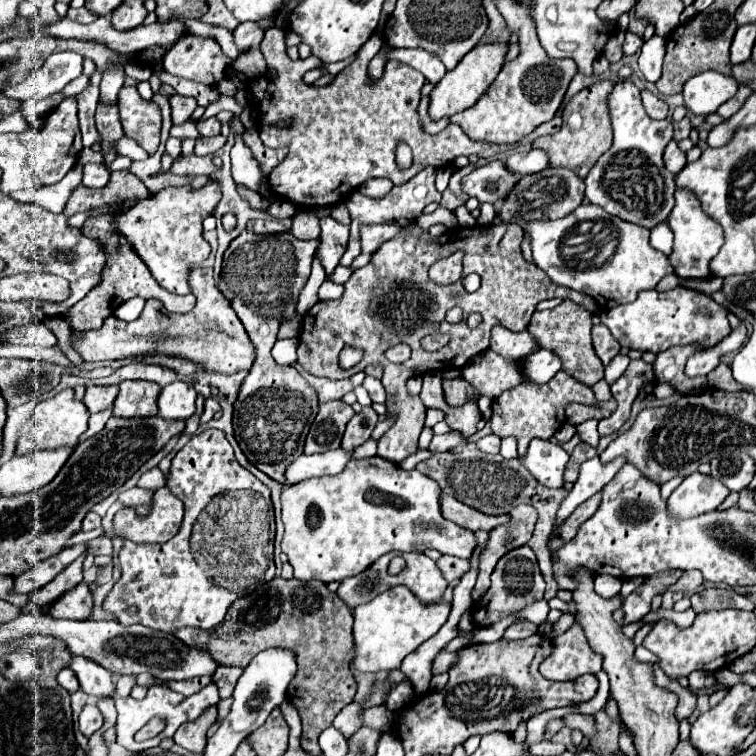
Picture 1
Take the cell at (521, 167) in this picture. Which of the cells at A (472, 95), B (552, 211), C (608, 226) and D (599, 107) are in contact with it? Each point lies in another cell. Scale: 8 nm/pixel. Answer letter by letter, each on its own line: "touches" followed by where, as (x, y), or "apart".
A: apart
B: touches (535, 172)
C: apart
D: touches (543, 150)

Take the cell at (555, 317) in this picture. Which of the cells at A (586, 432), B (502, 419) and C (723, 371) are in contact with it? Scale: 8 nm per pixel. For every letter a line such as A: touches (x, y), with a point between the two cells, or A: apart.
A: apart
B: touches (575, 378)
C: apart

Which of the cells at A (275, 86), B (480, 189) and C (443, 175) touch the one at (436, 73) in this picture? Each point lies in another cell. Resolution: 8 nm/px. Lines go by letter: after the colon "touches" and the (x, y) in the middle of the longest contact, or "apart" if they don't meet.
A: touches (410, 66)
B: apart
C: apart

